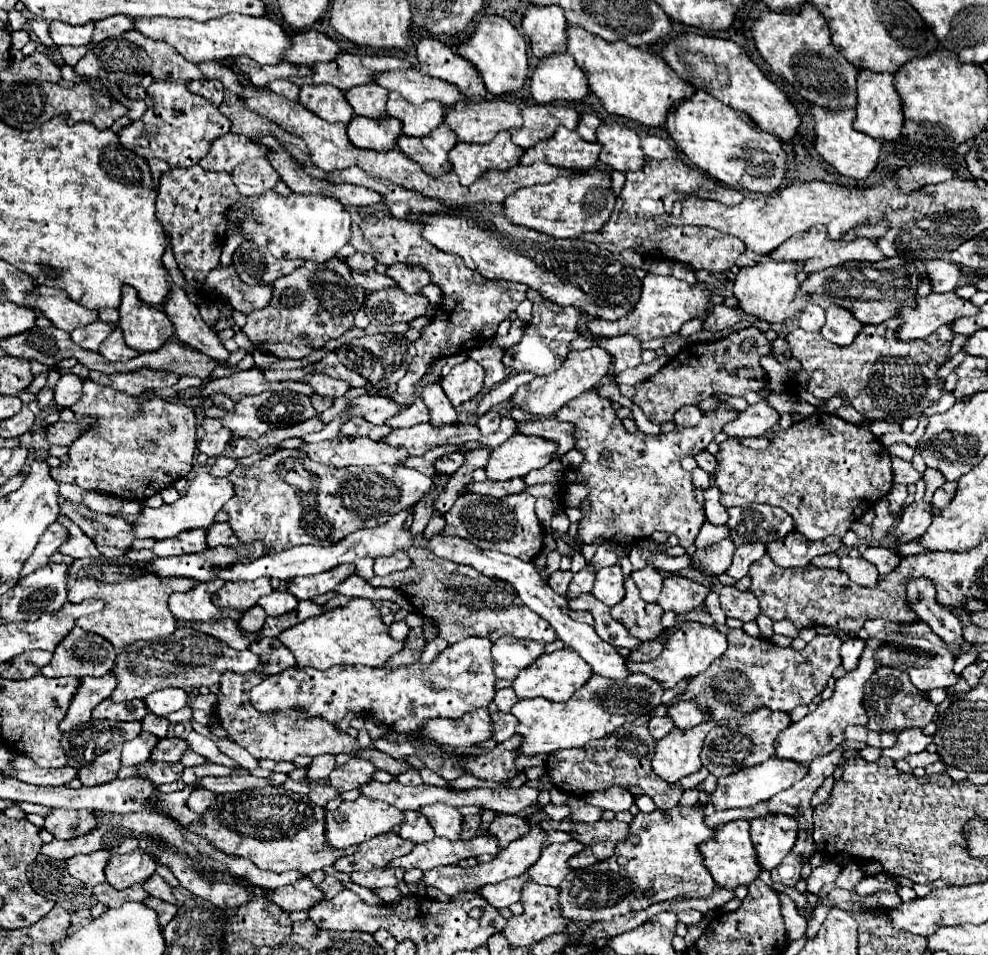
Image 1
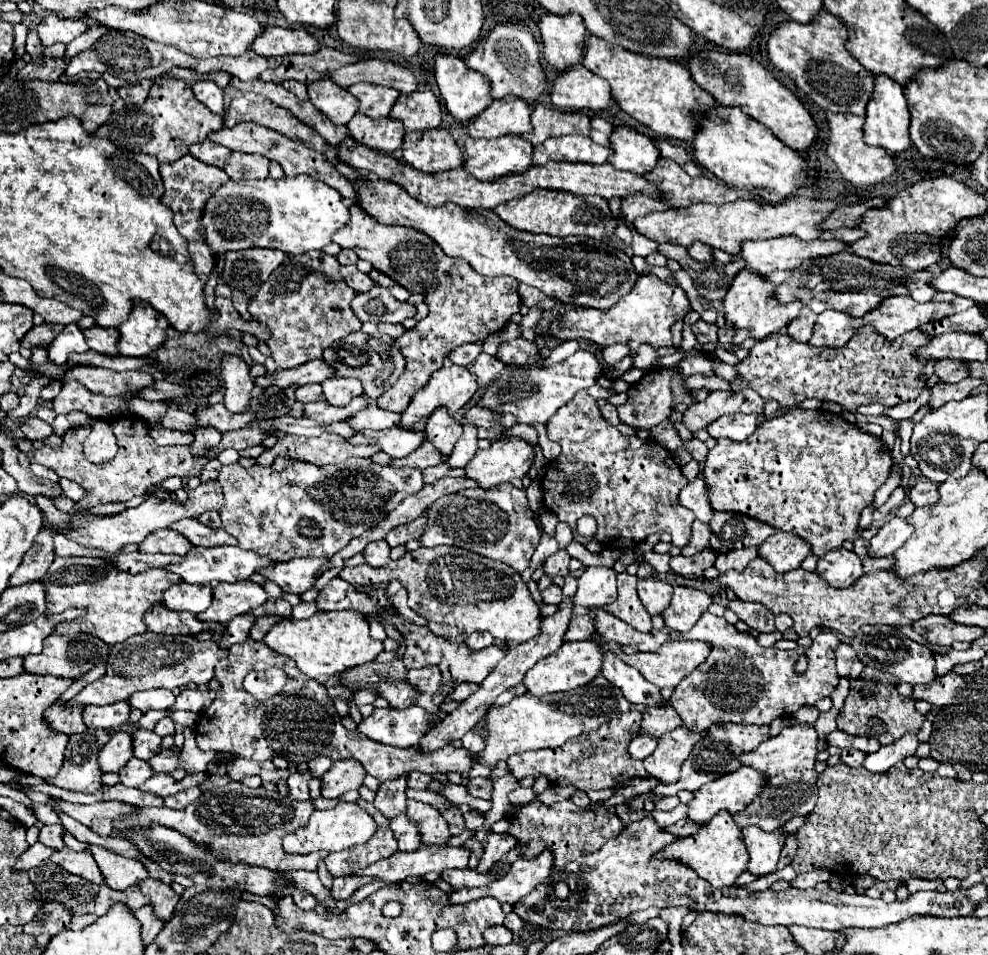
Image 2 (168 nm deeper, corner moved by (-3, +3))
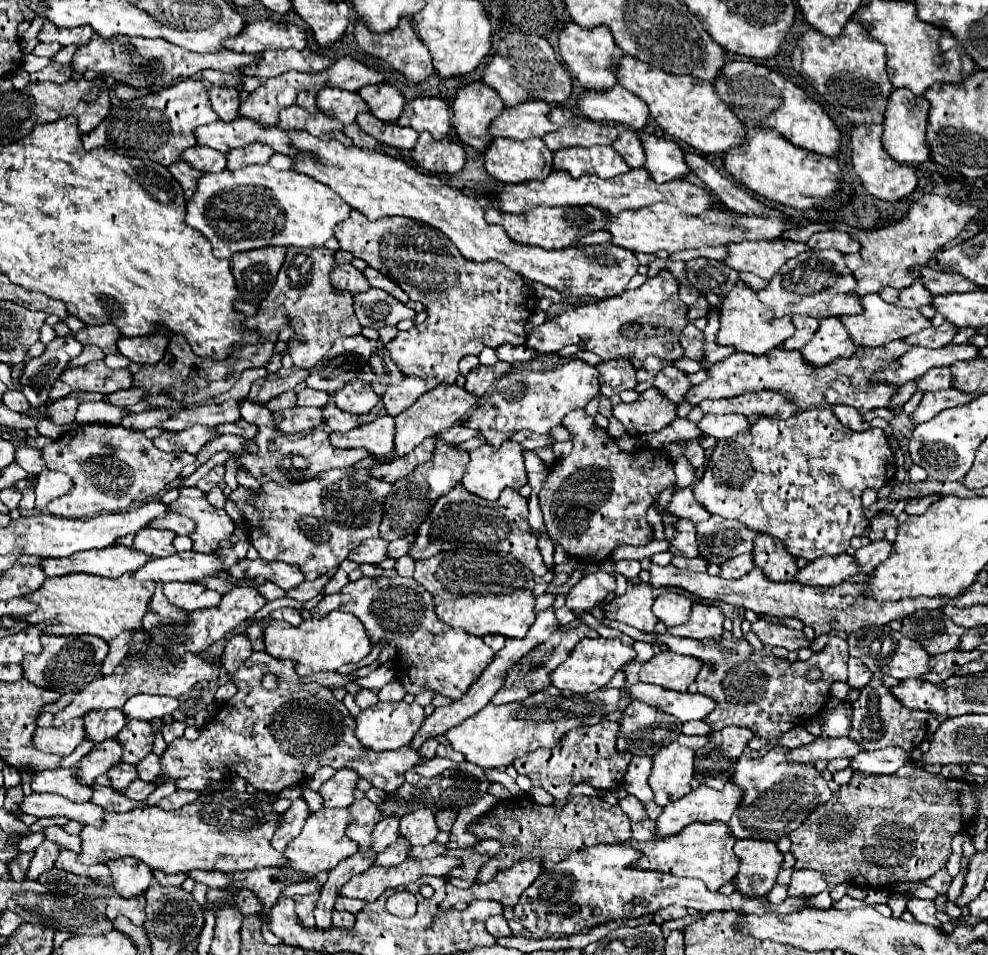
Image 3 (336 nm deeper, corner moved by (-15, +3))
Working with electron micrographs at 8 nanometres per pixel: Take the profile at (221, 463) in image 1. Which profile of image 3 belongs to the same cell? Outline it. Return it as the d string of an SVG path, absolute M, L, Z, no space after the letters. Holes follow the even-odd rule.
M220 464L220 466L214 466L198 484L196 484L196 488L200 488L202 492L208 492L208 490L212 490L212 488L216 488L216 486L222 486L224 484L224 466Z

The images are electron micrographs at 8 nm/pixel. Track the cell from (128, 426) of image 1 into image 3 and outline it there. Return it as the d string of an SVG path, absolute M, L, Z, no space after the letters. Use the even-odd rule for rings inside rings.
M84 424L66 430L64 436L42 448L42 456L50 470L66 472L74 478L74 488L66 496L52 500L46 508L54 516L82 518L98 516L102 512L122 512L132 504L142 504L146 498L156 496L170 482L180 478L182 468L196 462L188 452L162 452L142 430L110 428L104 424ZM112 446L114 452L108 452Z

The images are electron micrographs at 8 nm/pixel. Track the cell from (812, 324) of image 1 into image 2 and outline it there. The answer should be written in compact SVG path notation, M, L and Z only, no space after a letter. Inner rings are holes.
M802 306L800 314L788 324L788 336L792 336L792 340L796 342L808 342L808 338L812 336L814 320L816 320L816 314L810 308Z

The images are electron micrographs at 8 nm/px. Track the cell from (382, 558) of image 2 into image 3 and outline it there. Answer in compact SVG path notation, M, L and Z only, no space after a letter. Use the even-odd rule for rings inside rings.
M382 538L364 540L364 544L354 548L348 558L358 564L380 564L388 558L388 542Z

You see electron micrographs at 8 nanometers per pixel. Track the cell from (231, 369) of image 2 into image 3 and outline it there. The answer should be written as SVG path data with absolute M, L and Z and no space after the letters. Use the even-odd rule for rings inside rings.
M248 398L240 400L240 414L246 422L252 422L260 428L258 436L254 438L258 444L256 454L240 454L240 466L250 470L258 482L268 482L268 480L278 480L280 484L290 484L290 482L300 482L300 480L310 480L318 472L330 470L330 468L348 468L360 462L362 458L370 456L370 450L366 448L352 448L352 450L340 450L332 446L330 442L330 432L324 428L312 428L308 432L294 432L294 434L282 434L274 424L266 424L266 406L256 404Z

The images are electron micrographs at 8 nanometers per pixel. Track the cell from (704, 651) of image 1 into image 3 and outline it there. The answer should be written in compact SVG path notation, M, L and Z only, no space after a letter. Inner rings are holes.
M662 652L650 658L648 662L630 662L624 666L624 674L626 674L624 692L628 692L628 684L640 680L660 684L676 692L686 692L688 686L696 680L700 668L702 662L698 658L682 656L674 652Z

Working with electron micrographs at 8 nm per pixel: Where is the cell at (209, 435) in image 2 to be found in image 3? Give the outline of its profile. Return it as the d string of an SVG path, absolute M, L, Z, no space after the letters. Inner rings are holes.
M196 426L186 428L182 432L164 432L160 438L154 438L156 448L172 452L172 450L184 450L190 454L198 454L204 444L218 438L220 432L210 426Z

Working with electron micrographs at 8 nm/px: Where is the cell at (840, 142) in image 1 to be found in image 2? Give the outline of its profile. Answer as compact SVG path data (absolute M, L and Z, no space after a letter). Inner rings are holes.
M828 112L828 124L830 124L830 142L828 142L828 156L836 162L840 174L844 180L850 184L864 188L864 186L874 186L878 182L884 182L890 174L896 172L894 158L884 150L876 146L868 146L862 138L862 126L864 126L864 116L854 116L854 114L832 114Z

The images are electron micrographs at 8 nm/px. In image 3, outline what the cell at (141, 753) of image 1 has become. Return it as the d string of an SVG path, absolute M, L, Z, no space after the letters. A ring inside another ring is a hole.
M116 738L104 740L80 762L80 780L84 784L92 784L94 778L106 774L110 768L122 764L122 744Z

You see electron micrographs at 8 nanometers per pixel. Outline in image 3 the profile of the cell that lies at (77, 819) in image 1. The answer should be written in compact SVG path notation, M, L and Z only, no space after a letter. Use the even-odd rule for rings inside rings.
M44 840L44 844L36 848L36 854L34 854L32 862L30 862L28 878L30 878L30 880L32 880L32 878L36 880L42 872L50 870L50 868L54 866L54 860L58 858L58 854L60 854L58 844L56 844L54 840Z

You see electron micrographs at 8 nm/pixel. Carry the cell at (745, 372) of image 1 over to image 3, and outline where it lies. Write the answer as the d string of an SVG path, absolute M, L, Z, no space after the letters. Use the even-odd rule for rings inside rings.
M656 386L644 390L636 402L620 402L614 406L614 416L626 426L630 436L658 432L676 418L678 404L670 402Z

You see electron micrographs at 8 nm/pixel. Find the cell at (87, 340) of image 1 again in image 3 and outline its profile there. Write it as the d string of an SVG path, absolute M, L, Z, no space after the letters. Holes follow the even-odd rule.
M74 334L68 336L56 336L44 350L40 358L32 358L22 376L22 392L28 398L32 410L48 402L48 392L54 386L54 380L60 378L64 366L68 360L78 356L84 350L84 346L74 338Z

